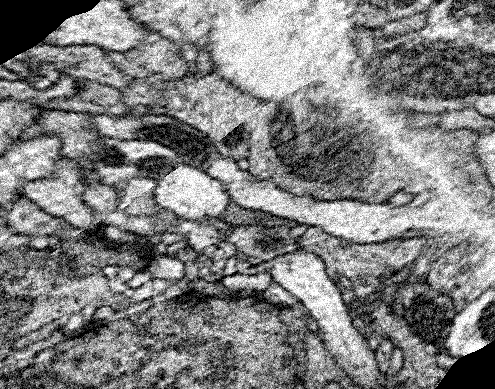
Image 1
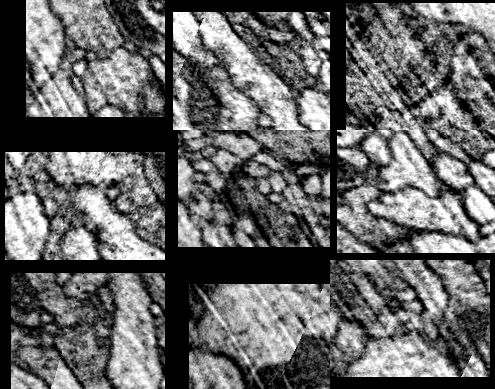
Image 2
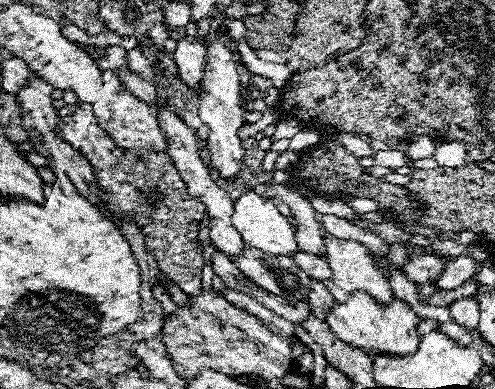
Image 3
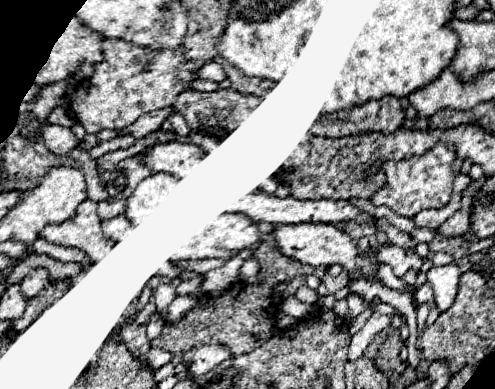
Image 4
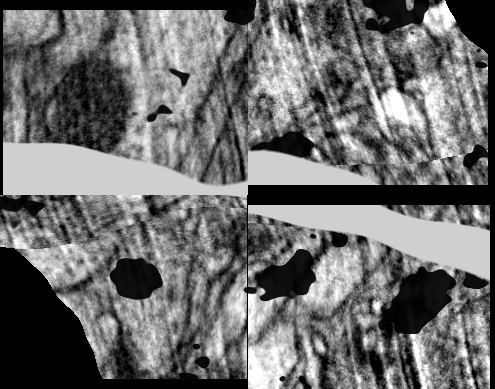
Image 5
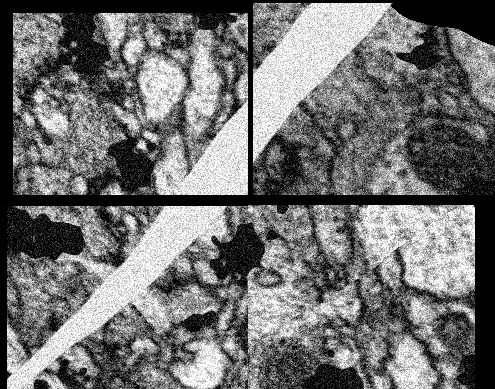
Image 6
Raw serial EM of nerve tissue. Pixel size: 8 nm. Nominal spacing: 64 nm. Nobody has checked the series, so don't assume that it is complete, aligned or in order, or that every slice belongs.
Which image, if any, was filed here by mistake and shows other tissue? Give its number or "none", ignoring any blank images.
none

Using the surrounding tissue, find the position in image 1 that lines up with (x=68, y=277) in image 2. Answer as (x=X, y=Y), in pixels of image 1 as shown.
(x=394, y=361)

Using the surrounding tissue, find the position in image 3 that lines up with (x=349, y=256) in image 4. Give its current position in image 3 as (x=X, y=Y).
(x=224, y=131)

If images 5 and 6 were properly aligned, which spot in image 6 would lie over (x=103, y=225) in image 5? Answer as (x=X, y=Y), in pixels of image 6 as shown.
(x=357, y=113)

